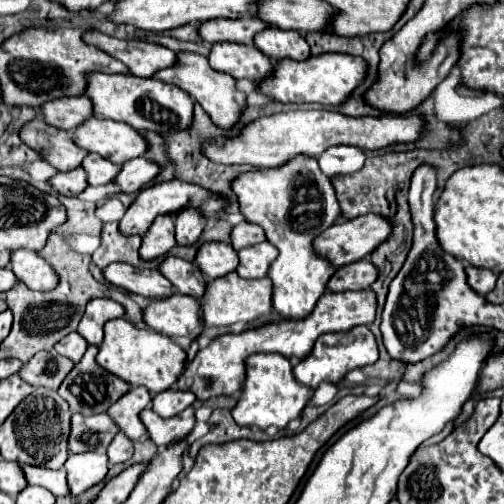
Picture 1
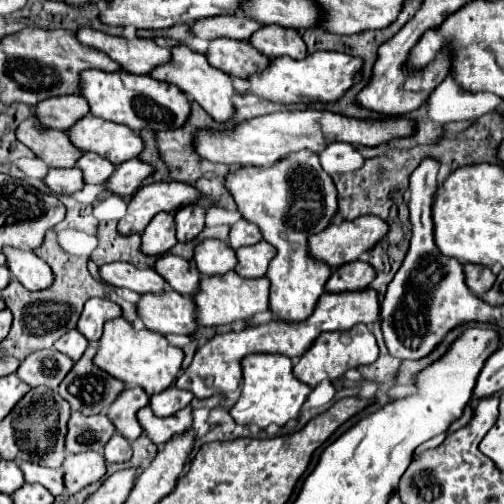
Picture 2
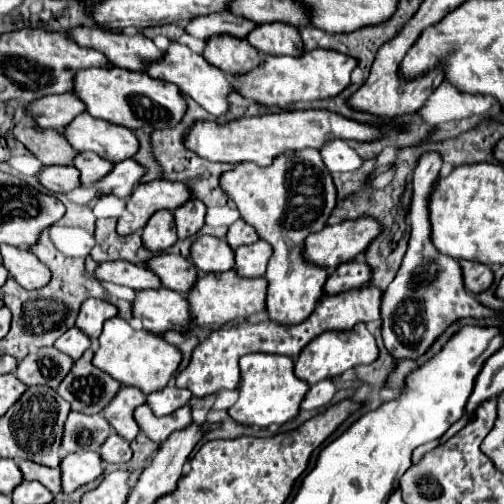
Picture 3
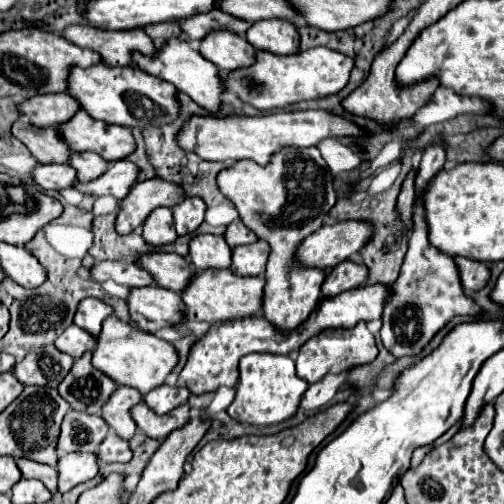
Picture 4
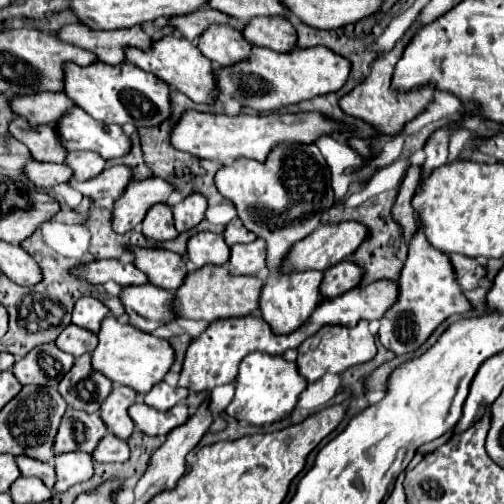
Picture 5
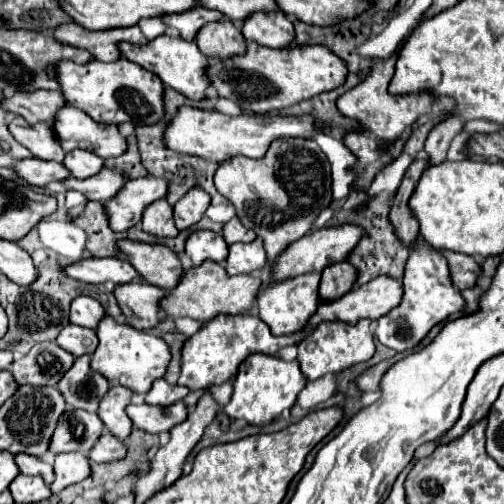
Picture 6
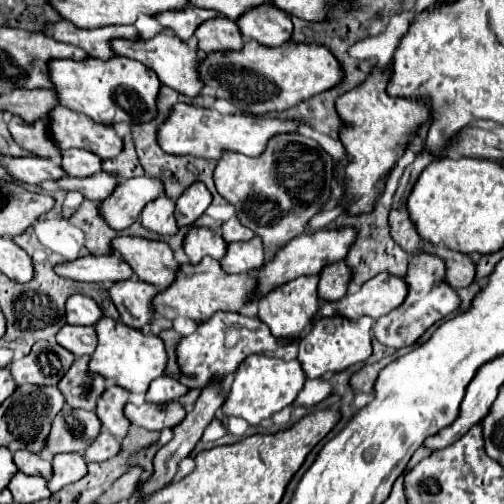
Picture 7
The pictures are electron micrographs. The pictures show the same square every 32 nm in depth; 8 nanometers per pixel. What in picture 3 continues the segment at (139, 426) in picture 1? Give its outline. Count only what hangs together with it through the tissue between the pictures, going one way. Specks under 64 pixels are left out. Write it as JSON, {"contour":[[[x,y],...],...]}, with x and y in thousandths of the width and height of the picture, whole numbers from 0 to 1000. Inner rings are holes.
{"contour":[[[242,766],[234,774],[234,782],[218,794],[218,802],[206,810],[206,829],[214,833],[214,841],[246,869],[246,873],[266,873],[274,861],[274,841],[262,829],[262,817],[270,806],[286,802],[290,786],[274,774],[274,770],[258,770],[258,766]]]}

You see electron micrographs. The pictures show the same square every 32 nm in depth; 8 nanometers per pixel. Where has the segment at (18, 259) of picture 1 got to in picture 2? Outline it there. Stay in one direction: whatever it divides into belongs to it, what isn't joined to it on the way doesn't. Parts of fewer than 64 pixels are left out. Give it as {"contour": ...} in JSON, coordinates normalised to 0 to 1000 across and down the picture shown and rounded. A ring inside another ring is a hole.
{"contour":[[[8,492],[12,528],[24,548],[56,575],[87,575],[103,563],[103,536],[63,496]]]}

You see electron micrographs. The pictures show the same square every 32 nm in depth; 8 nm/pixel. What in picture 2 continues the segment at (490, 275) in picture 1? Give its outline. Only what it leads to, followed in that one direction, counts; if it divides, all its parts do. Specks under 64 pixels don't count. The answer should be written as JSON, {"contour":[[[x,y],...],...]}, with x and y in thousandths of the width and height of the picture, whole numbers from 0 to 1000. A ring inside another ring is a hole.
{"contour":[[[921,524],[921,548],[925,548],[925,567],[940,579],[940,583],[960,583],[976,571],[984,548],[972,532],[952,528],[952,524]]]}

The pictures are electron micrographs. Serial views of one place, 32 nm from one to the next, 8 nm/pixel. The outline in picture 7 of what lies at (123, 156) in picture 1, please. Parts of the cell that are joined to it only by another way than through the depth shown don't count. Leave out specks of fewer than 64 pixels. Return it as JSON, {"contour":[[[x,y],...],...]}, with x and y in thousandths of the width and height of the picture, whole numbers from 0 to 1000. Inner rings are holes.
{"contour":[[[103,214],[91,242],[99,254],[99,274],[119,298],[163,294],[194,306],[202,317],[226,313],[242,298],[242,274],[222,250],[194,246],[151,222],[135,222],[135,214]]]}

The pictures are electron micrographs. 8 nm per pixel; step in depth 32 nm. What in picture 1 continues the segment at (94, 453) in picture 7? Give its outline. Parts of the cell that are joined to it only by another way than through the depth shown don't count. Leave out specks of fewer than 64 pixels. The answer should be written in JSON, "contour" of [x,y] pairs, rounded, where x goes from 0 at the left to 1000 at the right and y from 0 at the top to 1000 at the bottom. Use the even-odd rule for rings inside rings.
{"contour":[[[234,857],[234,861],[226,865],[226,873],[218,877],[218,885],[214,885],[214,893],[210,893],[218,921],[254,917],[254,913],[262,909],[262,897],[266,897],[262,877],[258,877],[242,857]]]}

